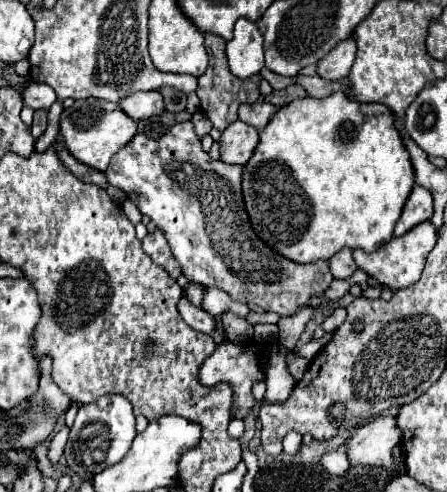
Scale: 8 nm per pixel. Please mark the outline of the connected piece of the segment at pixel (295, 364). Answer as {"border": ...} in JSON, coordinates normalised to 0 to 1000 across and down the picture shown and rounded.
{"border":[[[649,715],[649,730],[642,736],[642,748],[649,760],[653,760],[653,768],[658,768],[662,776],[678,768],[680,756],[685,756],[691,742],[694,734],[689,734],[685,728],[658,724],[658,720]]]}

